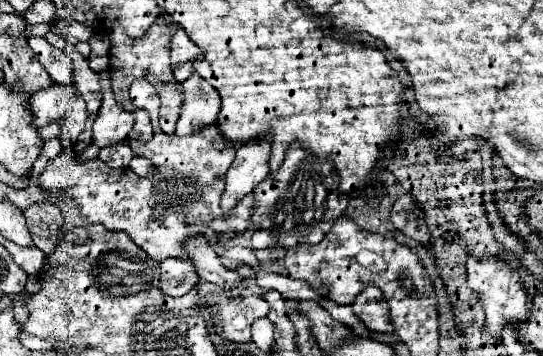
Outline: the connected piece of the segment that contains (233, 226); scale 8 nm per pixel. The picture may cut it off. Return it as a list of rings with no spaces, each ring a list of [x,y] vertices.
[[[206,125],[204,129],[186,135],[186,137],[178,137],[178,135],[166,135],[166,133],[154,133],[154,137],[150,141],[140,141],[140,139],[126,139],[126,143],[132,147],[136,157],[146,157],[154,167],[156,173],[148,179],[138,177],[132,169],[110,169],[104,167],[104,163],[100,163],[100,159],[94,159],[90,163],[78,163],[76,155],[66,155],[60,153],[56,159],[52,159],[46,167],[46,171],[38,177],[40,185],[46,191],[52,193],[60,193],[62,189],[70,189],[72,197],[78,203],[80,213],[90,221],[90,223],[100,223],[110,231],[124,231],[140,249],[144,249],[150,257],[154,257],[156,261],[162,261],[166,257],[178,257],[184,255],[182,249],[182,239],[184,235],[188,235],[190,223],[206,223],[196,224],[197,230],[195,235],[205,236],[206,231],[211,229],[218,237],[231,236],[232,233],[244,231],[248,227],[252,227],[250,223],[250,215],[252,215],[252,195],[248,195],[244,201],[240,201],[240,205],[232,211],[230,217],[224,217],[220,211],[220,200],[222,191],[224,191],[224,177],[226,171],[234,159],[234,145],[222,137],[222,133],[218,131],[216,125]]]

